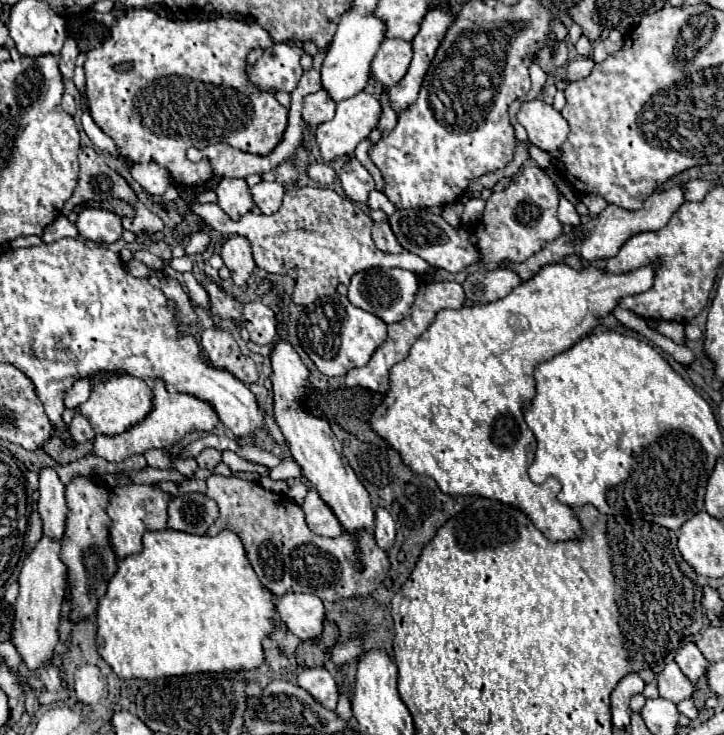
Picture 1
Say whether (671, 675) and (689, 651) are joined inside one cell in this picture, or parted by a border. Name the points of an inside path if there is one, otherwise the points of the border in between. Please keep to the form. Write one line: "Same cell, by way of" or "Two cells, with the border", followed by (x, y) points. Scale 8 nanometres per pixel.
Two cells, with the border (672, 660), (677, 663), (683, 675), (694, 686)

